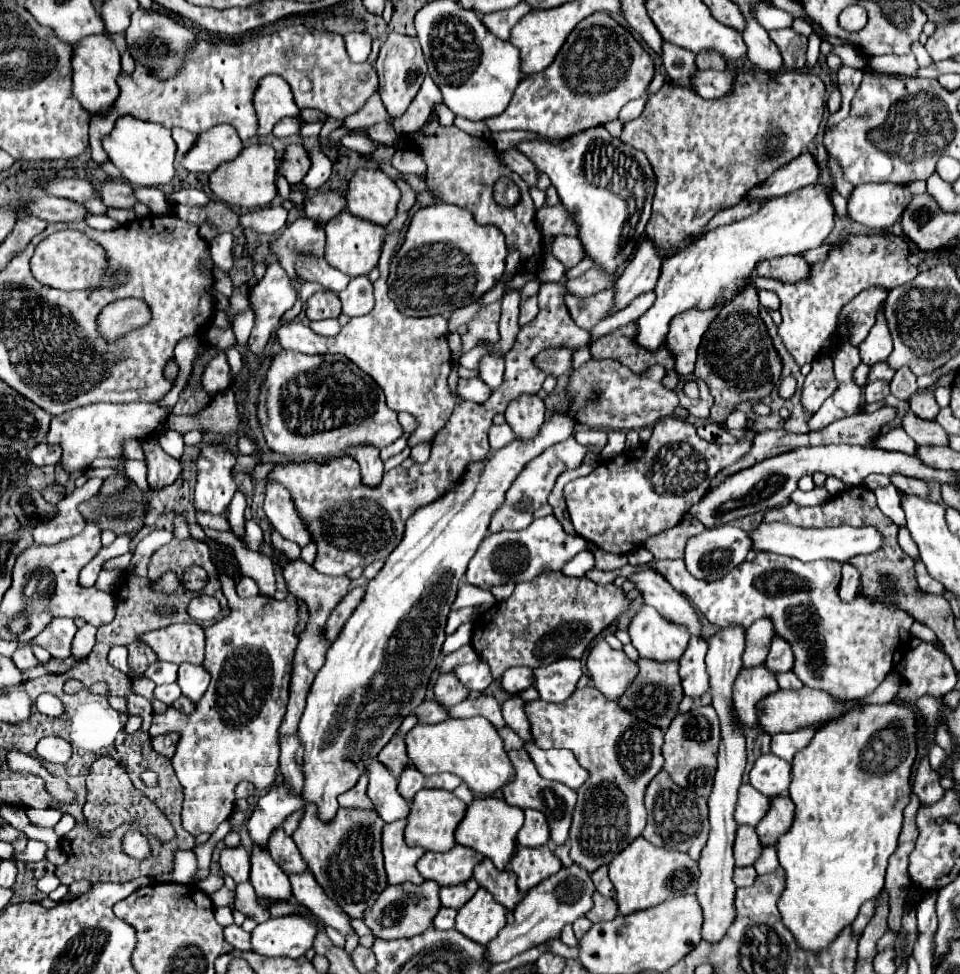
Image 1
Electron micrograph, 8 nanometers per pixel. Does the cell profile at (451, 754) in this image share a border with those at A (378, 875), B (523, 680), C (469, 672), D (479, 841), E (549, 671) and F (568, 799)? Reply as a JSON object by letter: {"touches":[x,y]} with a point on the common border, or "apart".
{"A":"apart","B":"apart","C":"apart","D":{"touches":[484,795]},"E":"apart","F":{"touches":[513,769]}}

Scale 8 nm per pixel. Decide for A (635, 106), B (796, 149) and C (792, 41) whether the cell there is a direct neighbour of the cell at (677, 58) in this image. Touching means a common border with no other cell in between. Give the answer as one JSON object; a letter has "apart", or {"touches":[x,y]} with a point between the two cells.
{"A":"apart","B":{"touches":[680,84]},"C":"apart"}

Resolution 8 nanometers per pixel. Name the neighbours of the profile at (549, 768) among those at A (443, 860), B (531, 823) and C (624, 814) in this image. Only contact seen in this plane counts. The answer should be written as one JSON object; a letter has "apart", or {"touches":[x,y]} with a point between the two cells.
{"A":"apart","B":"apart","C":{"touches":[573,755]}}

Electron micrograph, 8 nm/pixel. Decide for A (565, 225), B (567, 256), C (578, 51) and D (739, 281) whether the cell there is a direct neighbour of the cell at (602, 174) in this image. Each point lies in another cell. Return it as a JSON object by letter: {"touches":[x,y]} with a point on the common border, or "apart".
{"A":{"touches":[572,216]},"B":{"touches":[582,246]},"C":{"touches":[585,130]},"D":{"touches":[632,255]}}

